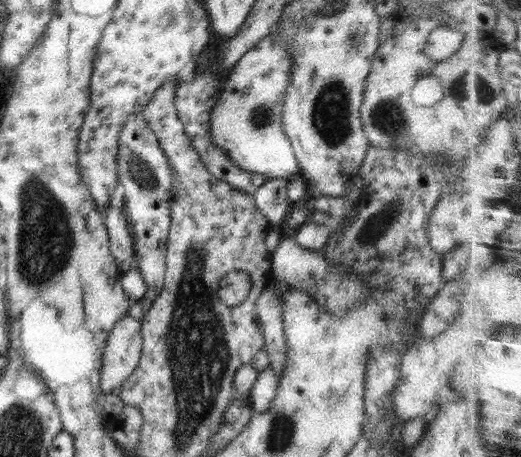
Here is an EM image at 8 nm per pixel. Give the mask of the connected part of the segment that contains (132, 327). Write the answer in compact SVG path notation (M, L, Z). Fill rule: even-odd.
M129 314L119 317L108 336L99 383L103 394L120 387L133 374L142 355L140 322Z

